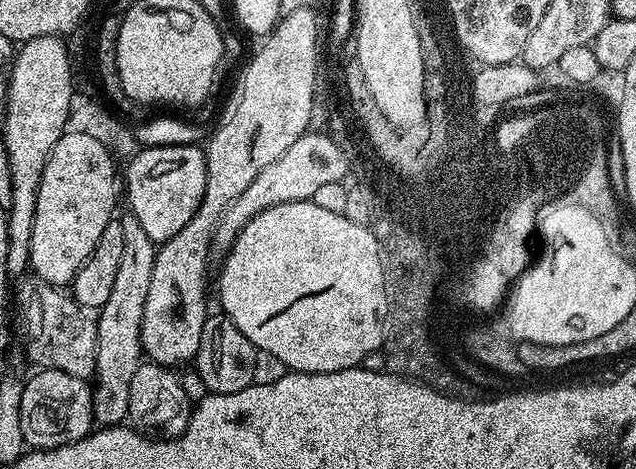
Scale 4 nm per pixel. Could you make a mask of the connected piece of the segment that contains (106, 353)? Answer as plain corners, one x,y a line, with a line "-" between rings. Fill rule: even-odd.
129,213
123,215
120,222
124,225
124,253
120,256
120,269
116,272
112,294
96,315
96,369
92,376
94,422
104,427
117,427
128,416
128,392
132,390
132,377
144,362
142,318
152,269
158,256
156,244
148,233
144,233
140,221

